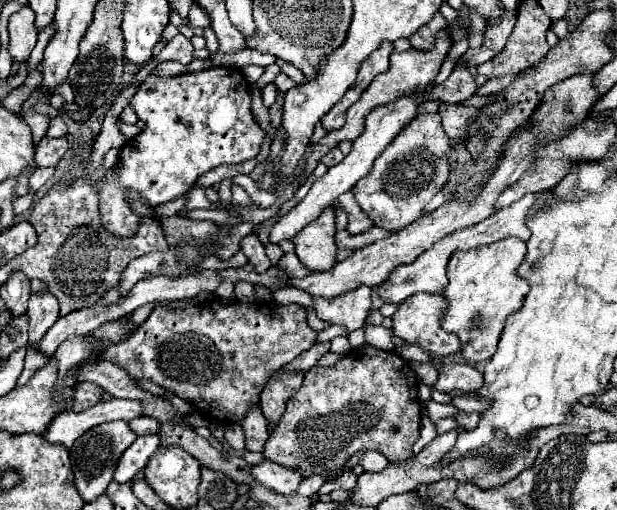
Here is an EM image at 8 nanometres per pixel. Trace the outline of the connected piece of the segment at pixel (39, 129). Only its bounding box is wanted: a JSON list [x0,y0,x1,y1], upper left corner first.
[22,88,50,144]

